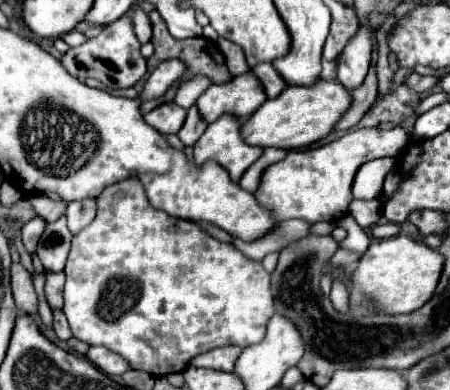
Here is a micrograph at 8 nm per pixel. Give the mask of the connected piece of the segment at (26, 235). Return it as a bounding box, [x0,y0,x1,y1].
[22,216,46,254]

